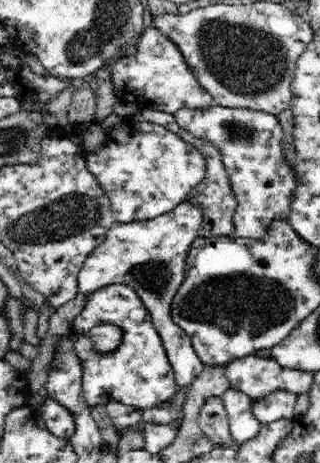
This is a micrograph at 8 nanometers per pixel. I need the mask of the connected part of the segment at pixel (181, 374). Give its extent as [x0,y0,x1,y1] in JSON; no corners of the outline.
[78,201,205,387]

